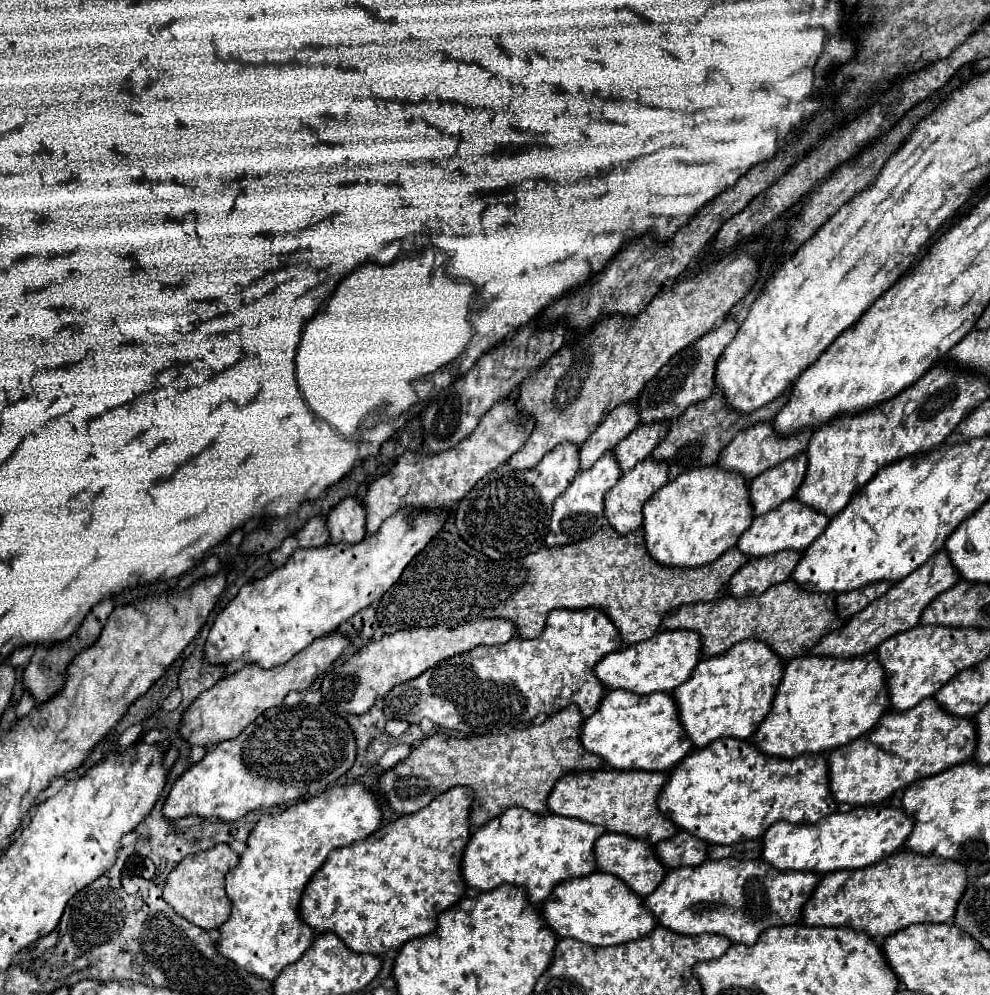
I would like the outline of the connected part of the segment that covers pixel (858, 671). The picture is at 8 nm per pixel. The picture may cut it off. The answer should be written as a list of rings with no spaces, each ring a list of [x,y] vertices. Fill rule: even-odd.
[[[875,651],[849,659],[797,657],[789,661],[773,707],[753,735],[753,743],[759,751],[783,759],[829,751],[867,733],[889,709],[889,689]]]

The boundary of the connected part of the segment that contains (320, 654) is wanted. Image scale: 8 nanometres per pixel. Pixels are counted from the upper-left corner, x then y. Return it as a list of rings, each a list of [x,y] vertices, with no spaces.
[[[335,631],[327,637],[317,637],[303,653],[297,653],[285,665],[277,665],[275,669],[259,669],[259,665],[245,665],[243,669],[231,673],[229,677],[221,679],[209,691],[205,691],[199,699],[183,715],[181,735],[191,745],[205,745],[213,747],[221,741],[237,737],[241,729],[253,723],[263,711],[269,707],[279,707],[289,691],[303,691],[307,689],[321,673],[329,669],[329,665],[349,647],[349,637]]]

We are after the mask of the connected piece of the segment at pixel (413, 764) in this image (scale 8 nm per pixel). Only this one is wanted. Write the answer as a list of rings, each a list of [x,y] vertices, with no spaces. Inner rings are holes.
[[[569,705],[567,709],[547,717],[541,725],[529,725],[527,729],[503,735],[473,739],[455,739],[443,733],[431,735],[417,745],[415,753],[407,761],[401,761],[381,777],[381,793],[397,813],[415,813],[451,787],[471,787],[477,799],[471,809],[473,827],[489,823],[509,807],[525,807],[533,813],[545,815],[547,797],[557,779],[571,771],[593,771],[603,767],[599,757],[587,753],[583,745],[579,745],[579,729],[583,721],[579,707]]]

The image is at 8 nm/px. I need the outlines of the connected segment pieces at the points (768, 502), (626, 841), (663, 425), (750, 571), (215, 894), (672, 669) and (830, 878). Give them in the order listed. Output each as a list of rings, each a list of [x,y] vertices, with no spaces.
[[[799,453],[757,475],[749,487],[755,515],[763,515],[779,507],[783,501],[791,499],[797,493],[799,485],[803,483],[805,471],[807,471],[807,455]]]
[[[605,833],[603,837],[599,837],[595,843],[595,855],[599,861],[597,863],[599,871],[607,871],[607,873],[627,881],[627,885],[641,897],[647,897],[649,893],[653,893],[667,873],[667,867],[659,861],[655,847],[651,843],[621,835],[621,833]]]
[[[657,421],[651,425],[639,425],[615,447],[615,457],[621,465],[621,471],[633,469],[639,461],[647,459],[653,449],[661,443],[661,439],[669,431],[669,421]]]
[[[773,553],[771,557],[759,557],[759,561],[749,561],[747,565],[743,565],[731,579],[731,587],[729,593],[735,597],[747,597],[747,595],[757,595],[767,591],[767,587],[779,583],[779,581],[787,581],[795,569],[795,565],[799,563],[801,553]]]
[[[219,843],[209,851],[189,855],[169,873],[163,889],[163,897],[181,917],[191,921],[193,925],[205,931],[215,931],[231,915],[231,901],[225,893],[225,875],[237,863],[239,863],[239,855],[225,843]]]
[[[675,629],[675,631],[661,631],[647,641],[627,645],[625,649],[605,655],[599,661],[599,665],[595,665],[595,675],[607,689],[625,689],[639,695],[649,695],[655,691],[671,693],[675,687],[679,687],[691,677],[699,661],[701,661],[699,633],[689,629]]]
[[[901,849],[871,867],[823,875],[815,893],[803,907],[803,921],[805,925],[853,927],[875,941],[883,941],[913,923],[949,921],[955,915],[955,905],[965,887],[967,867],[963,863]]]

